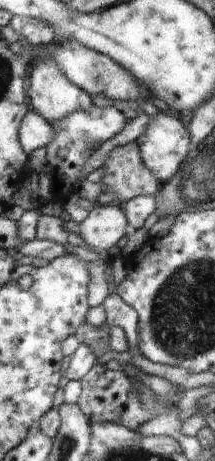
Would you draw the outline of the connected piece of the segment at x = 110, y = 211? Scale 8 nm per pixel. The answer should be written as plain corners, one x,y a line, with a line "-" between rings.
94,204
90,215
80,224
80,238
91,251
108,257
107,250
117,246
130,227
121,206

